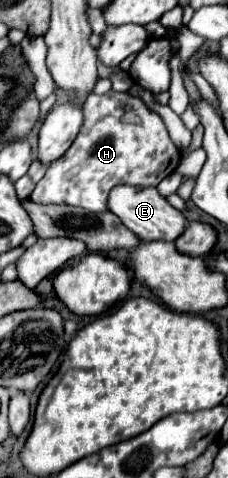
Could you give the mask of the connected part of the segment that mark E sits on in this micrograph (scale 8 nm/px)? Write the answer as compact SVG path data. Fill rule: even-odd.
M115 187L109 195L109 211L115 213L141 241L175 241L187 227L183 211L175 209L155 187Z

